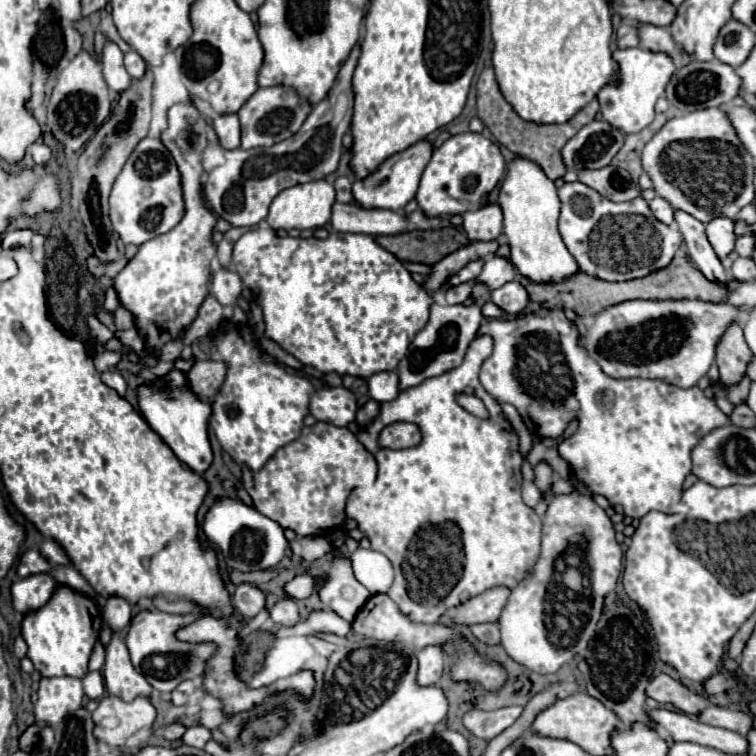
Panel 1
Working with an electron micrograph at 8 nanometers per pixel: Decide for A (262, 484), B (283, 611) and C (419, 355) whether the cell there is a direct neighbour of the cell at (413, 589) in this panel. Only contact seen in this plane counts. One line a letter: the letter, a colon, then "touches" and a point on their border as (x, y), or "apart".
A: touches (362, 485)
B: apart
C: touches (443, 372)

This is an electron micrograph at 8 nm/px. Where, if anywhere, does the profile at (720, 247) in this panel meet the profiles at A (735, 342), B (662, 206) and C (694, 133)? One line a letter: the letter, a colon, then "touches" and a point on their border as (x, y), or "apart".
A: apart
B: apart
C: touches (721, 216)

